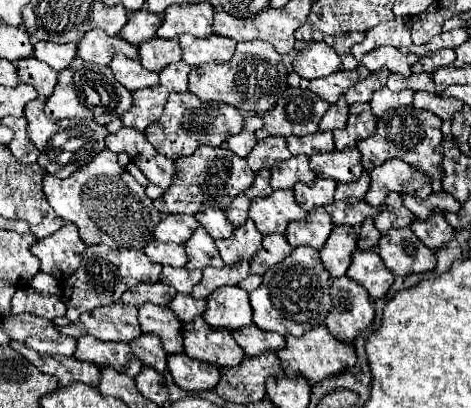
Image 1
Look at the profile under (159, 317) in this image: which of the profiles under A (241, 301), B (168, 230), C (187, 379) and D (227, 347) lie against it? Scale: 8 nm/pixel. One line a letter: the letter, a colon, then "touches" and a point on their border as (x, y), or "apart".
A: apart
B: apart
C: touches (174, 353)
D: touches (183, 337)

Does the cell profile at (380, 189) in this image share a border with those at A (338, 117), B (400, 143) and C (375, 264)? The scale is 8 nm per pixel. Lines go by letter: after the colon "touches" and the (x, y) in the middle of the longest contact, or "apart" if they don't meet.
A: apart
B: touches (409, 165)
C: apart

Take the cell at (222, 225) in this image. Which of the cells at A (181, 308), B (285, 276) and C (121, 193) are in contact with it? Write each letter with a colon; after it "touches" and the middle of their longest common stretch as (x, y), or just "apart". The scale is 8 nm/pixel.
A: apart
B: apart
C: apart

